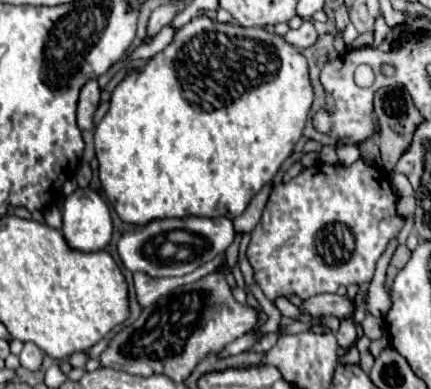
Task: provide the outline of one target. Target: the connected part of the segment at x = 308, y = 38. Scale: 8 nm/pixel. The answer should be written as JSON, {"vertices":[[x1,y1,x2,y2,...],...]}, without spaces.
{"vertices":[[304,20,300,28,296,28,296,30,290,28,284,38,286,38,286,42,290,42,294,48,308,48,308,46,312,46,312,44,316,42,318,34,316,34,312,22,310,22,310,20]]}

